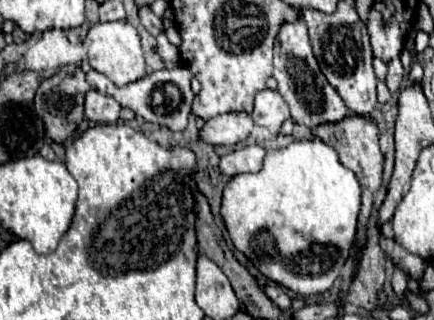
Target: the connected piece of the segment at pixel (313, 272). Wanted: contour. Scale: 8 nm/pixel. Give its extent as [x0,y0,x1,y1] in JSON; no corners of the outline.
[220,136,360,295]

